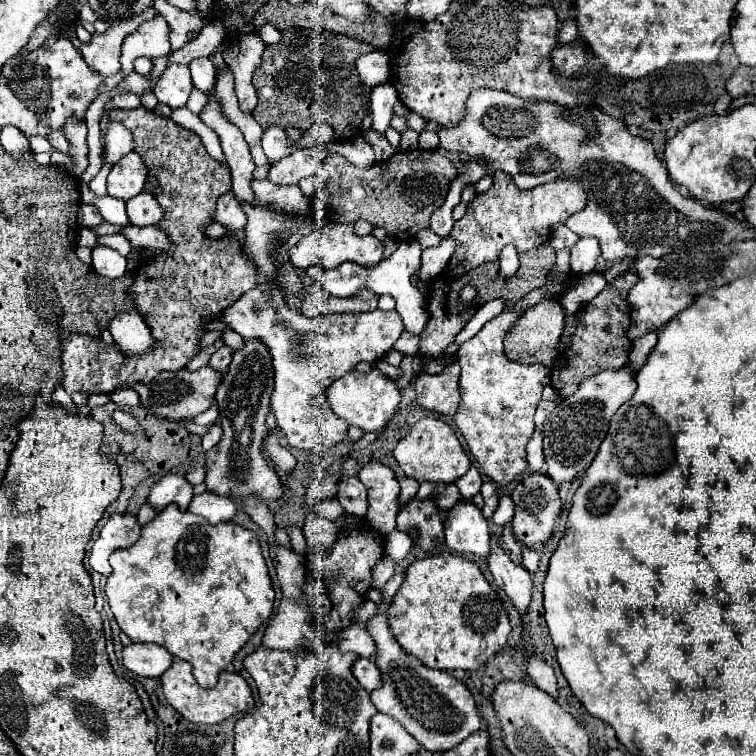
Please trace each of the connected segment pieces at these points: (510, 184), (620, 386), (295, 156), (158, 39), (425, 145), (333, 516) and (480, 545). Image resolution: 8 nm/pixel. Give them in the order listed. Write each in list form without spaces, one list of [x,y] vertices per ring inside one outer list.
[[[494,173],[492,179],[492,187],[486,193],[480,193],[476,201],[468,205],[466,215],[456,221],[450,231],[450,237],[456,241],[456,251],[450,259],[452,267],[460,259],[464,261],[466,271],[486,261],[496,261],[504,245],[514,245],[518,251],[530,251],[548,241],[554,223],[564,223],[570,215],[582,211],[586,205],[586,193],[574,179],[556,179],[528,191],[516,189],[512,177],[506,173]]]
[[[628,367],[618,371],[600,371],[594,377],[588,377],[580,383],[578,391],[572,397],[566,397],[544,421],[542,435],[544,435],[544,457],[548,465],[548,475],[556,483],[570,481],[582,475],[588,465],[592,463],[594,455],[598,453],[600,443],[606,437],[608,423],[612,415],[624,405],[636,391],[634,375]]]
[[[313,147],[300,149],[273,164],[267,178],[276,185],[298,185],[302,178],[315,175],[328,155],[330,153],[326,149],[316,150]]]
[[[160,15],[148,23],[142,23],[140,29],[134,31],[132,35],[128,35],[124,45],[122,45],[122,57],[120,57],[122,69],[116,75],[106,77],[106,81],[98,89],[98,93],[114,91],[118,87],[118,83],[130,75],[132,61],[136,57],[148,55],[148,57],[156,59],[156,57],[164,57],[164,53],[170,53],[168,35],[170,35],[170,27]]]
[[[422,131],[418,137],[418,143],[422,149],[434,149],[438,143],[438,133],[436,131]]]
[[[330,498],[321,501],[317,505],[316,511],[318,515],[322,515],[331,521],[336,521],[344,513],[337,498]]]
[[[458,503],[452,511],[448,511],[444,519],[446,545],[452,551],[468,551],[478,557],[490,555],[490,529],[488,521],[482,517],[480,507],[474,503]]]

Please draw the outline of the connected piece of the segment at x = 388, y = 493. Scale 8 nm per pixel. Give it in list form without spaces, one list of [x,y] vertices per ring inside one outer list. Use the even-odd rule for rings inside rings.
[[[370,461],[360,469],[358,479],[368,489],[368,513],[364,515],[364,519],[378,533],[388,535],[396,527],[396,515],[400,509],[400,485],[394,473],[386,465]]]

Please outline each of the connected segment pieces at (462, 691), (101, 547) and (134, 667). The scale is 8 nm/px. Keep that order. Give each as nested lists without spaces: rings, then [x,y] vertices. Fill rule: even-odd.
[[[400,571],[390,577],[390,581],[382,587],[378,613],[366,623],[366,629],[376,643],[374,663],[382,673],[382,687],[374,689],[370,693],[370,699],[380,713],[386,713],[400,721],[408,729],[408,733],[418,739],[422,747],[426,747],[428,751],[444,753],[458,747],[460,741],[480,729],[480,715],[476,711],[472,693],[462,681],[448,675],[446,671],[434,671],[426,667],[420,659],[406,653],[394,639],[394,633],[388,625],[388,607],[392,605],[392,599],[400,589],[402,581],[404,575]]]
[[[112,515],[110,521],[102,527],[96,543],[92,545],[90,567],[94,571],[98,571],[102,577],[108,577],[112,573],[112,567],[108,563],[110,553],[134,545],[138,541],[138,537],[140,537],[140,525],[138,525],[136,517]]]
[[[130,643],[122,651],[122,663],[128,671],[138,677],[158,679],[172,665],[174,657],[160,645],[152,643]]]

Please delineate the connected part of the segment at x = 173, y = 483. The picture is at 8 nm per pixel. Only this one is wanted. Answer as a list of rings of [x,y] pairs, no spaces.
[[[166,475],[150,491],[148,503],[154,511],[162,511],[166,505],[174,503],[180,511],[186,511],[192,501],[192,485],[184,475]]]

